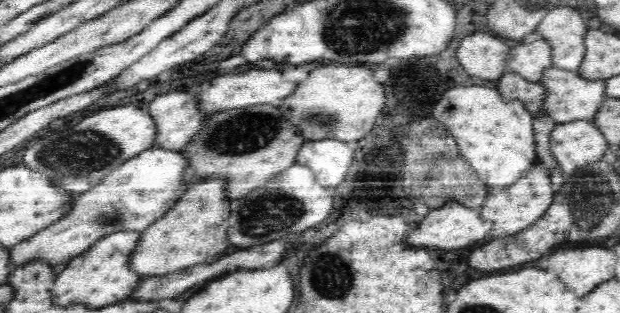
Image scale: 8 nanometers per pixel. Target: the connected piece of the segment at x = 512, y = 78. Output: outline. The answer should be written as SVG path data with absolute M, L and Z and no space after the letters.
M509 70L502 73L496 81L496 89L506 101L523 101L532 117L545 115L542 100L546 90L540 82L528 81L524 76Z

